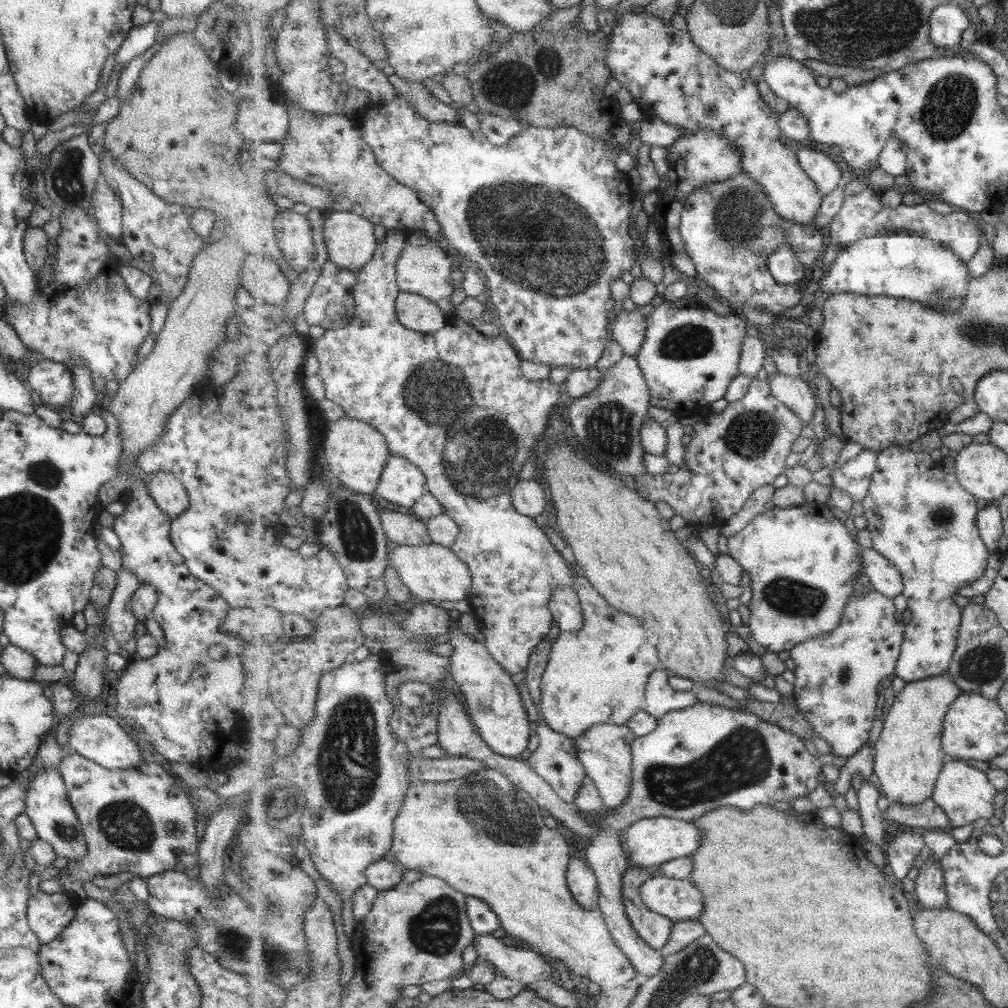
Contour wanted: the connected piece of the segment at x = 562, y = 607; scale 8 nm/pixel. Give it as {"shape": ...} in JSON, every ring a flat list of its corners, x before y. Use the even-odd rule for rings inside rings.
{"shape":[[557,587,549,607,561,631,578,631,583,628,584,616,578,593,569,587]]}

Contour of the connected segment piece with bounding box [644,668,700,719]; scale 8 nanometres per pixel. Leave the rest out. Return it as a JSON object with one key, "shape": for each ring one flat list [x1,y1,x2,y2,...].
{"shape":[[659,668,651,674,647,683,644,709,648,710,655,718,660,719,671,711,700,703,695,695,696,688,690,691,673,690,669,684,670,675,665,668]]}

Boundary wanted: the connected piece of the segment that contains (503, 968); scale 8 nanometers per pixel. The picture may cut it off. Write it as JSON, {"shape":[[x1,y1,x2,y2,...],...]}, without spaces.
{"shape":[[476,934,473,942,481,959,495,965,499,974,521,982,525,987,534,982,554,980,561,983,559,974,533,949,507,946,500,938,490,934]]}

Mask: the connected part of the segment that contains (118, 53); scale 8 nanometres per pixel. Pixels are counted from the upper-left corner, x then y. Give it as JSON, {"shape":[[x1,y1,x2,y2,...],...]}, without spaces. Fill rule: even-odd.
{"shape":[[151,20,146,24,133,27,114,52,113,69,125,67,135,56,143,54,153,44,157,29,158,23,153,23]]}

